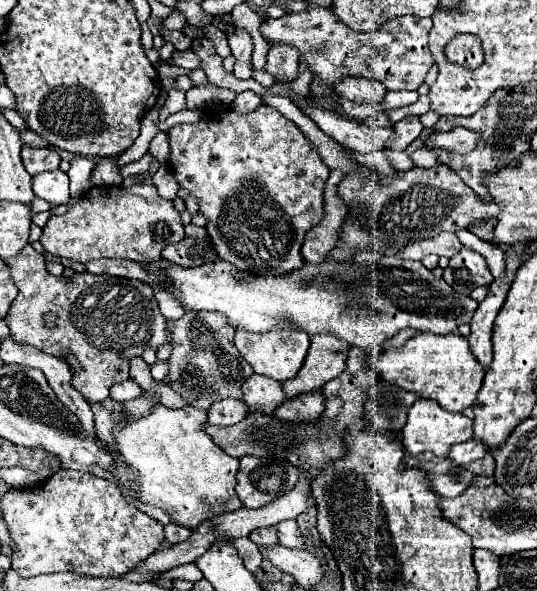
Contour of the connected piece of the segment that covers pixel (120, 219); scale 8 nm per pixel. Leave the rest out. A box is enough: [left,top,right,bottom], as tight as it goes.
[41,185,185,263]

